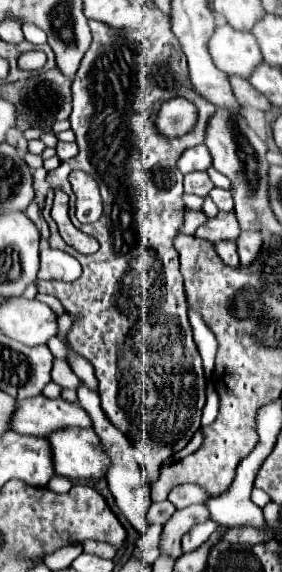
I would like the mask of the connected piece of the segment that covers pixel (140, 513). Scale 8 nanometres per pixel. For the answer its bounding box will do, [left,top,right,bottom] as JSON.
[78,382,152,532]

